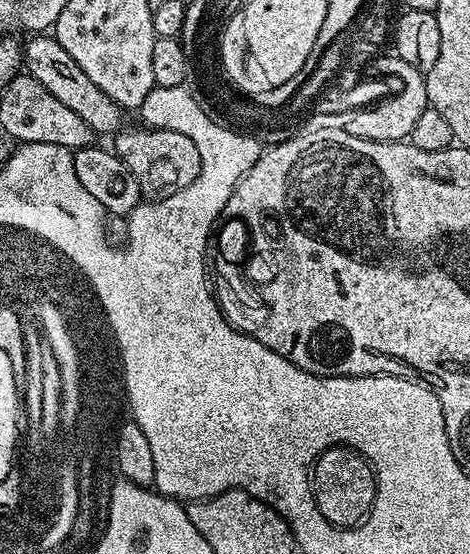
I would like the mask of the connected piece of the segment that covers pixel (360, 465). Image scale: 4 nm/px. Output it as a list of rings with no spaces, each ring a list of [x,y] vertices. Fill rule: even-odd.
[[[332,446],[316,457],[316,465],[310,471],[312,495],[318,512],[331,526],[355,526],[372,509],[376,499],[376,475],[365,458],[346,446]]]

